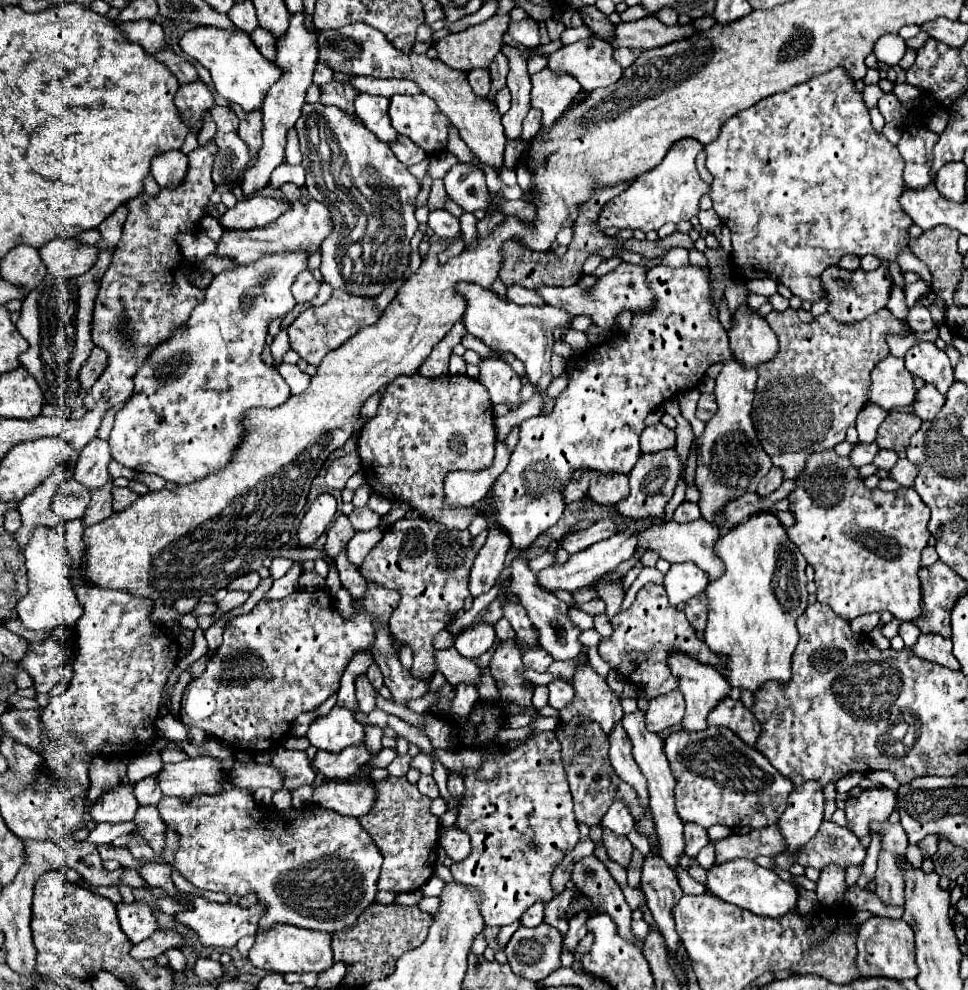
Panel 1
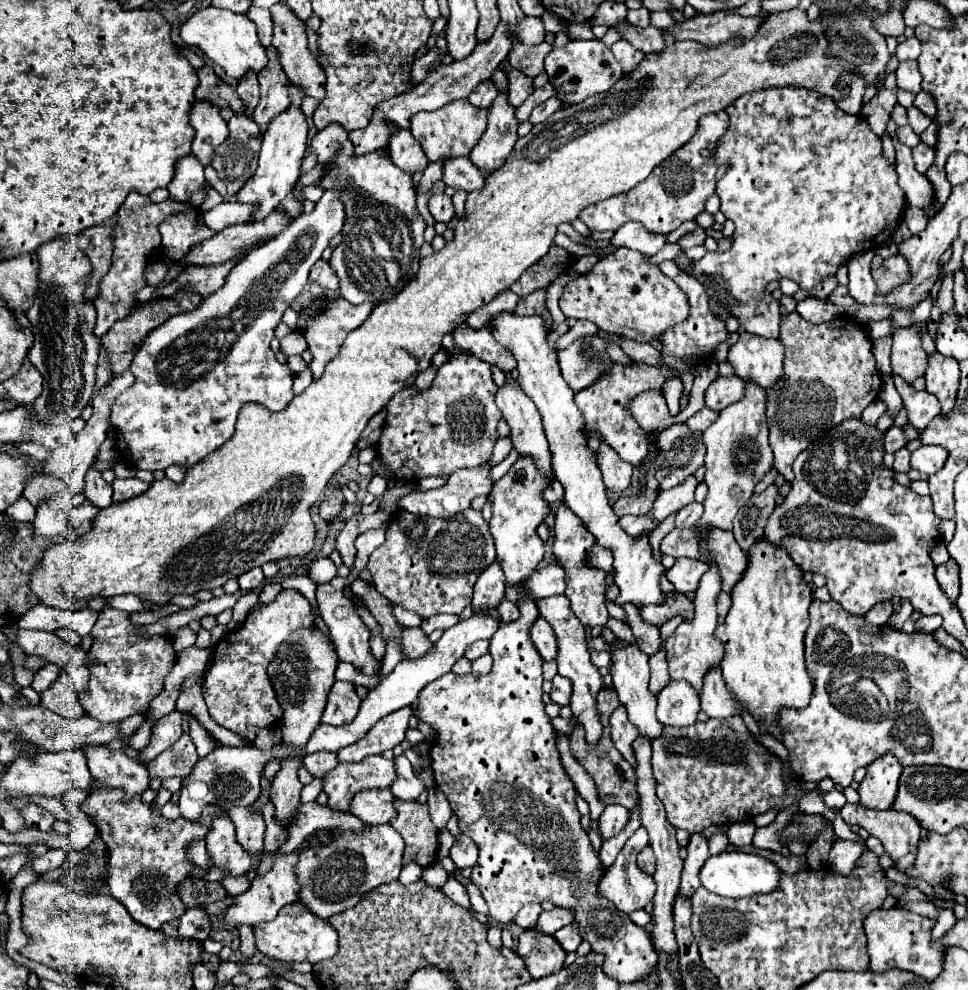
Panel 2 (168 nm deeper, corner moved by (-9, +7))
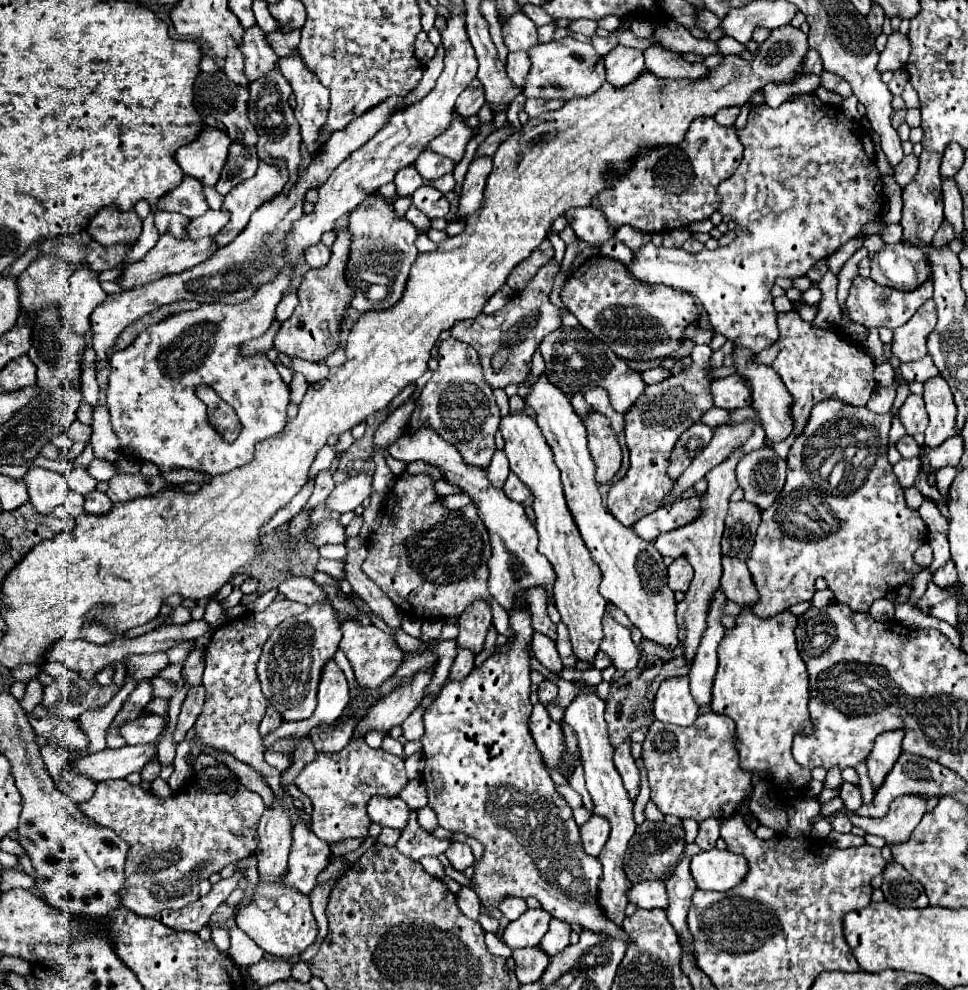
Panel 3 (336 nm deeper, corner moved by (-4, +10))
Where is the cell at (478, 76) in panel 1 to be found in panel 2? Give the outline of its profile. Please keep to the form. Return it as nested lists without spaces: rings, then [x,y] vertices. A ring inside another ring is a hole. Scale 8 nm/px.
[[[486,79],[484,83],[480,83],[480,85],[470,93],[468,101],[470,101],[472,105],[476,105],[476,107],[490,107],[496,95],[498,95],[498,91],[496,91],[492,79]]]

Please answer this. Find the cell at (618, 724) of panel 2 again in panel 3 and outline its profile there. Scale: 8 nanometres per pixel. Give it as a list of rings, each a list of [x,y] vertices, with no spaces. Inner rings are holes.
[[[627,740],[627,742],[623,742],[623,744],[619,744],[619,746],[615,748],[613,762],[615,762],[617,772],[619,772],[621,778],[623,778],[623,786],[625,786],[625,790],[627,790],[631,802],[635,802],[637,796],[639,796],[639,770],[637,770],[637,766],[635,766],[635,760],[633,760],[631,752],[629,752],[629,744],[631,744],[631,742]]]

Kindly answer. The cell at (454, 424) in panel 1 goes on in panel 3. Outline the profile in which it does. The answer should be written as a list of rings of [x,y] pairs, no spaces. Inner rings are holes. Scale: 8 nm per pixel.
[[[447,338],[439,346],[437,360],[439,360],[439,368],[421,390],[417,408],[413,410],[407,430],[413,432],[415,428],[429,424],[433,430],[439,432],[443,440],[447,440],[461,452],[467,464],[485,470],[491,464],[495,452],[493,438],[495,432],[499,430],[501,418],[499,418],[499,408],[495,404],[493,390],[483,380],[479,354],[469,344],[459,342],[455,338]]]

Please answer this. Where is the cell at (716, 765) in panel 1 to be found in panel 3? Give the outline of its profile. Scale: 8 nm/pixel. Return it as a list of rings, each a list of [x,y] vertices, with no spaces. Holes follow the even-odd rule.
[[[715,712],[699,714],[695,724],[687,728],[655,720],[643,740],[641,758],[649,772],[651,800],[663,814],[673,814],[681,820],[725,820],[751,794],[751,774],[739,768],[735,724],[731,718]]]

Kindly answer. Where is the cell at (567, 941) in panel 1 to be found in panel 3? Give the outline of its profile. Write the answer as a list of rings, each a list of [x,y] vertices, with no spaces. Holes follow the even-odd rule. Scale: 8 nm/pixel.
[[[551,918],[549,930],[543,936],[543,940],[539,942],[539,948],[547,954],[547,956],[555,956],[559,952],[563,952],[569,946],[569,934],[571,934],[571,926],[563,920]]]

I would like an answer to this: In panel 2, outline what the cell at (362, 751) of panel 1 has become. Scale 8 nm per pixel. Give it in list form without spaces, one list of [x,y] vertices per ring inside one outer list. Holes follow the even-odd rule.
[[[404,707],[400,711],[394,711],[392,715],[386,715],[364,735],[364,739],[358,739],[356,743],[344,747],[338,751],[338,761],[346,763],[360,763],[368,755],[380,755],[386,749],[394,749],[404,741],[404,735],[408,731],[408,717],[412,715],[410,707]]]

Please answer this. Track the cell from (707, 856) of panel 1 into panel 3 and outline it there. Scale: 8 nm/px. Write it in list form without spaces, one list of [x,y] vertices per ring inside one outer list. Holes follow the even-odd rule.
[[[711,818],[711,820],[703,820],[699,824],[699,834],[695,838],[695,844],[701,848],[701,850],[711,850],[715,846],[715,840],[719,838],[719,828],[721,828],[721,822]]]

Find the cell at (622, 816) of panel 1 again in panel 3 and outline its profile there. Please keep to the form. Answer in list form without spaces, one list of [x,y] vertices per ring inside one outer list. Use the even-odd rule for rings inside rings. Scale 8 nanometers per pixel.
[[[595,814],[589,818],[589,822],[585,822],[581,826],[581,842],[589,856],[599,856],[603,844],[607,842],[607,836],[609,836],[607,820],[603,820]]]

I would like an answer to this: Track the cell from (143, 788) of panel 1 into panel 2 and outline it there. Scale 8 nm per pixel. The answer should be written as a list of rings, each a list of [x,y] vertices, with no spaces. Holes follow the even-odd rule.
[[[184,733],[170,749],[162,751],[154,761],[146,765],[150,779],[168,779],[168,777],[186,777],[198,761],[198,753],[190,737]]]

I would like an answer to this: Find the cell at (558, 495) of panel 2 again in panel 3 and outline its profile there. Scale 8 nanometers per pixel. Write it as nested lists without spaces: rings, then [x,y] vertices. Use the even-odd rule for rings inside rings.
[[[513,472],[509,474],[507,482],[503,484],[503,492],[505,492],[505,496],[507,496],[509,500],[515,500],[515,502],[519,502],[519,504],[525,504],[525,502],[531,498],[529,488],[527,488]]]

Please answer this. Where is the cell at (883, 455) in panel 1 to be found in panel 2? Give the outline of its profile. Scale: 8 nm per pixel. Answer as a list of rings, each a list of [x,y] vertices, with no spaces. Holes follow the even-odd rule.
[[[906,447],[894,453],[894,471],[902,471],[902,473],[910,471],[910,451]]]

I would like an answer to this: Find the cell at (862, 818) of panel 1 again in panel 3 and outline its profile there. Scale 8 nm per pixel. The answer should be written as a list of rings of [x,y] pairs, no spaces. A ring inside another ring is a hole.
[[[889,730],[877,736],[871,754],[867,756],[867,768],[869,768],[869,778],[875,788],[883,784],[883,778],[887,772],[893,768],[901,754],[901,740],[903,740],[903,730]]]

